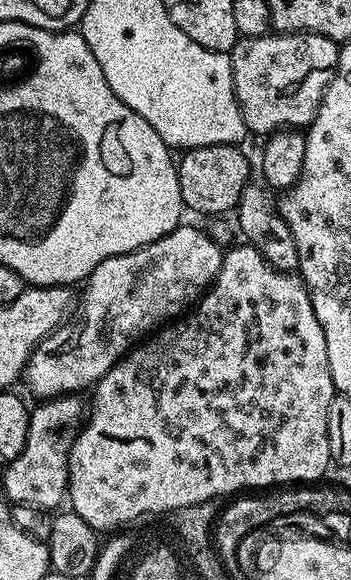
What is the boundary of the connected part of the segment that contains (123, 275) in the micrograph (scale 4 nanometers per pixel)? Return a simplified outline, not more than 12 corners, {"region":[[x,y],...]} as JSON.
{"region":[[179,224],[93,270],[27,360],[39,399],[90,390],[211,288],[224,246]]}

